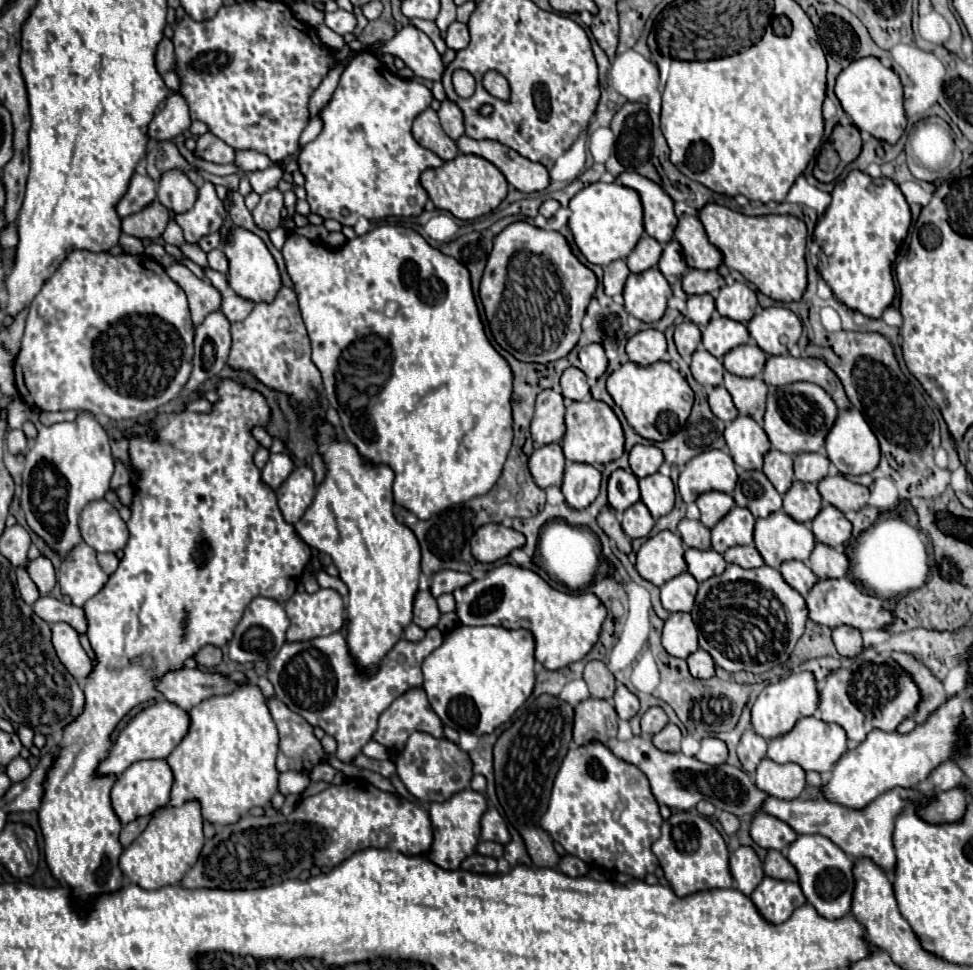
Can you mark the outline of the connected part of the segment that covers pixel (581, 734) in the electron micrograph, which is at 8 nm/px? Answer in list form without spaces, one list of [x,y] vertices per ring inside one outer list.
[[[587,698],[591,702],[579,702],[573,718],[573,742],[585,746],[589,742],[607,744],[617,736],[617,712],[605,700]]]

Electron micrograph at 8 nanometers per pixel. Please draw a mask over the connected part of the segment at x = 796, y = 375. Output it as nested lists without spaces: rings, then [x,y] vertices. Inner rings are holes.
[[[769,356],[763,370],[763,382],[769,386],[783,386],[791,382],[813,382],[821,386],[837,404],[839,410],[849,408],[849,400],[845,398],[845,390],[839,378],[829,370],[829,366],[819,358],[793,358],[785,356]]]

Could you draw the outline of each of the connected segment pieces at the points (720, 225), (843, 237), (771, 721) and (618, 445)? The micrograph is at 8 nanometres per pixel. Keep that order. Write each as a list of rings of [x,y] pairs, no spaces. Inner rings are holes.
[[[709,204],[699,212],[709,242],[721,250],[723,264],[737,270],[753,288],[775,302],[797,302],[807,288],[805,222],[795,216],[745,216],[731,208]]]
[[[859,170],[849,172],[849,176],[847,176],[845,180],[841,180],[839,184],[835,184],[835,188],[833,188],[833,192],[831,192],[831,198],[833,198],[833,200],[831,200],[831,204],[827,206],[827,212],[819,218],[819,222],[817,222],[817,226],[815,226],[815,242],[819,244],[819,250],[821,250],[817,270],[819,270],[819,274],[823,276],[823,280],[827,282],[827,286],[833,290],[835,298],[837,298],[839,302],[843,302],[849,310],[861,312],[861,314],[867,316],[867,318],[881,318],[881,314],[885,312],[885,308],[889,308],[891,302],[893,302],[893,298],[895,298],[893,262],[895,262],[895,258],[897,258],[897,248],[899,248],[901,240],[905,240],[905,236],[907,236],[907,232],[909,232],[909,226],[911,226],[911,210],[909,210],[909,204],[905,202],[905,196],[901,194],[899,186],[897,186],[893,180],[889,180],[889,178],[877,178],[877,180],[873,180],[871,176],[867,176],[867,174],[859,172]]]
[[[799,672],[791,674],[789,678],[783,678],[775,684],[765,686],[765,690],[757,696],[753,708],[751,708],[751,726],[753,730],[763,736],[765,740],[779,738],[793,730],[799,718],[813,716],[817,712],[817,688],[811,672]]]
[[[565,400],[565,434],[563,434],[563,452],[571,462],[583,464],[607,464],[617,460],[623,454],[623,430],[615,412],[605,402],[569,402]]]

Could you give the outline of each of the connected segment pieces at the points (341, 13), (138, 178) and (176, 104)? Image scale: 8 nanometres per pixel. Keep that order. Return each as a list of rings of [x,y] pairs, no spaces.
[[[337,10],[337,12],[333,12],[333,14],[325,14],[325,24],[331,28],[331,30],[335,30],[337,34],[347,34],[347,32],[353,32],[353,28],[355,28],[355,24],[357,24],[357,20],[355,20],[355,16],[353,14],[349,14],[349,12],[345,12],[345,10]]]
[[[133,174],[129,190],[125,192],[125,196],[117,202],[115,210],[121,218],[131,216],[141,212],[145,206],[149,206],[153,200],[157,198],[157,184],[151,176],[141,176],[141,174]]]
[[[169,94],[165,108],[159,114],[155,114],[155,118],[149,124],[149,138],[157,142],[173,140],[177,134],[185,132],[189,124],[189,108],[185,106],[181,94]]]

